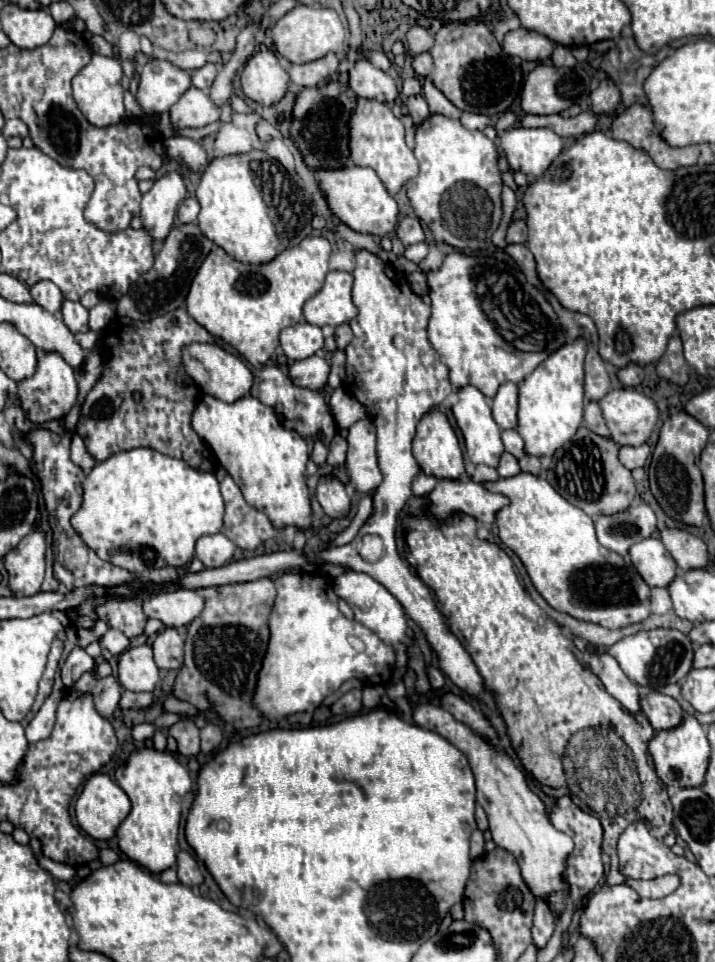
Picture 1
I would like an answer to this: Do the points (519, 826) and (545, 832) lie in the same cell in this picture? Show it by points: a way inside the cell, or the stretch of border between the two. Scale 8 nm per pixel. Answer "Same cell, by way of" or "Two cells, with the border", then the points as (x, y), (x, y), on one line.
Same cell, by way of (532, 832)

